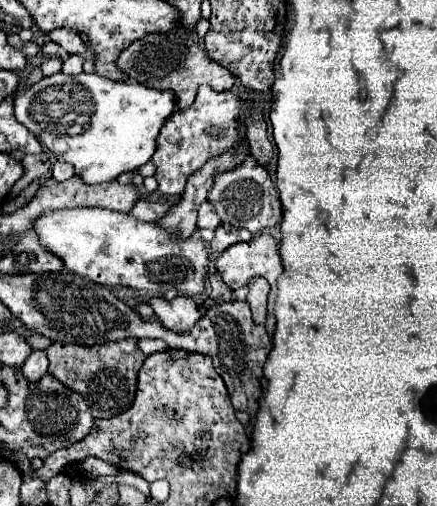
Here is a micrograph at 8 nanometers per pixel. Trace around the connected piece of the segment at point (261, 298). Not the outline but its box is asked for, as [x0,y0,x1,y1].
[248,277,270,325]

